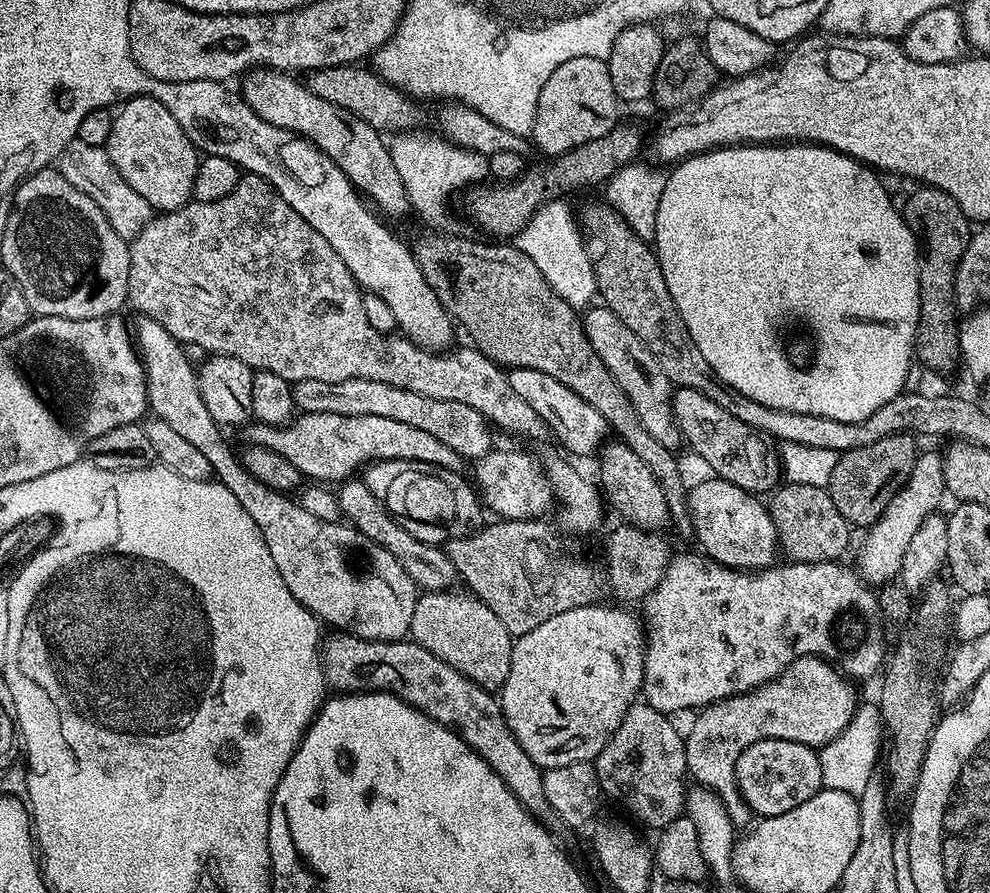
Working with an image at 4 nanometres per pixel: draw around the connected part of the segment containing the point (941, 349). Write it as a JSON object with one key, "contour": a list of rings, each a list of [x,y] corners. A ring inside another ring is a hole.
{"contour":[[[920,186],[917,192],[912,192],[908,196],[908,201],[902,204],[902,215],[908,227],[912,229],[912,232],[916,235],[916,247],[918,249],[918,255],[920,257],[920,327],[916,329],[916,342],[914,345],[915,355],[928,368],[933,368],[936,372],[952,372],[961,363],[962,357],[960,355],[960,345],[962,343],[962,332],[958,327],[958,309],[956,307],[956,275],[958,274],[958,266],[960,265],[960,259],[962,254],[966,254],[966,246],[972,241],[972,233],[974,231],[973,225],[965,218],[964,211],[958,206],[958,202],[954,202],[954,198],[950,198],[950,194],[946,194],[941,188],[933,188],[931,186]]]}

